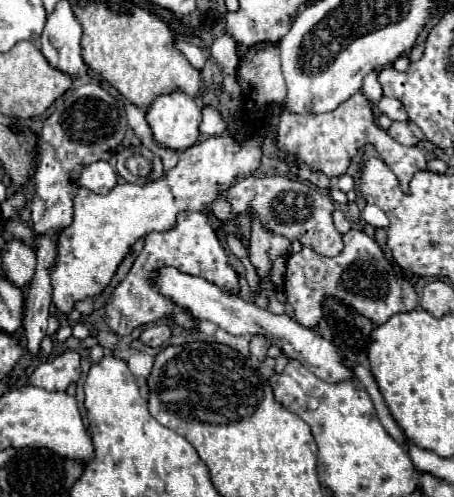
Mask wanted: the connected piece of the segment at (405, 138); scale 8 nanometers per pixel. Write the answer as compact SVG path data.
M395 121L389 131L387 131L393 139L397 139L401 145L415 145L417 143L417 137L411 133L411 129L407 127L407 123L401 123L401 121Z

